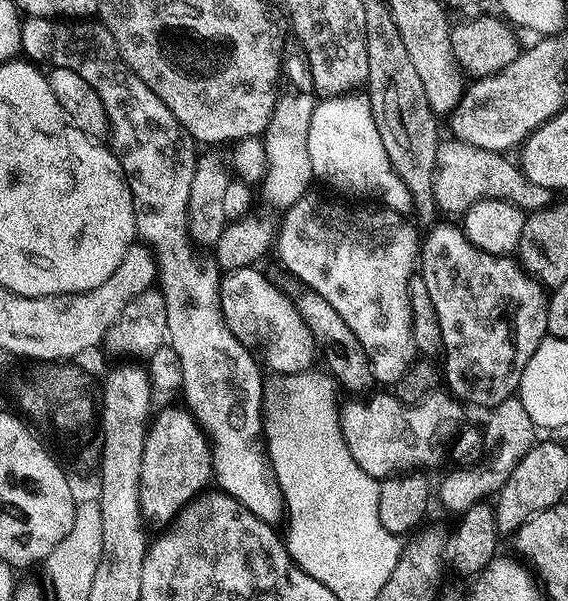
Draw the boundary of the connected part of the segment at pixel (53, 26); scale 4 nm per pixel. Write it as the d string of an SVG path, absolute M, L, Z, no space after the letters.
M29 17L21 24L21 51L26 60L32 61L34 64L42 65L46 63L46 68L52 69L72 69L73 72L79 73L79 77L83 77L83 81L87 81L87 85L91 85L91 89L95 89L95 93L99 93L99 101L103 101L103 109L107 109L107 117L111 128L111 150L121 163L121 168L125 174L125 180L129 186L129 191L133 195L133 204L135 205L135 225L137 226L138 236L148 246L152 247L157 256L157 264L159 266L159 290L163 293L164 300L167 301L167 343L175 349L175 357L179 357L179 369L181 370L180 394L185 394L184 404L188 410L193 412L198 423L205 428L206 434L209 434L211 446L213 448L213 474L215 483L218 483L220 490L226 495L230 495L237 503L244 505L251 513L255 513L255 517L259 517L263 521L276 524L277 519L284 520L287 512L285 509L285 498L277 484L277 478L273 472L273 465L266 456L261 453L261 406L265 403L265 383L261 380L262 364L252 351L248 351L239 341L239 337L235 337L235 333L231 333L231 329L227 329L225 318L221 312L221 280L223 278L223 270L217 263L216 254L207 252L205 249L195 249L195 244L189 234L189 202L191 201L191 181L195 178L195 165L199 154L199 144L197 140L191 137L191 133L187 133L187 129L181 127L181 123L175 117L175 113L171 113L171 109L167 109L167 105L163 105L163 101L159 101L159 97L155 97L155 93L151 93L151 89L147 89L147 85L143 85L143 81L139 81L139 77L135 77L135 73L125 64L123 57L119 53L119 45L115 45L115 37L111 37L111 33L102 25L100 21L94 21L89 17L81 17L76 21L62 21L60 18L55 19L38 19Z

